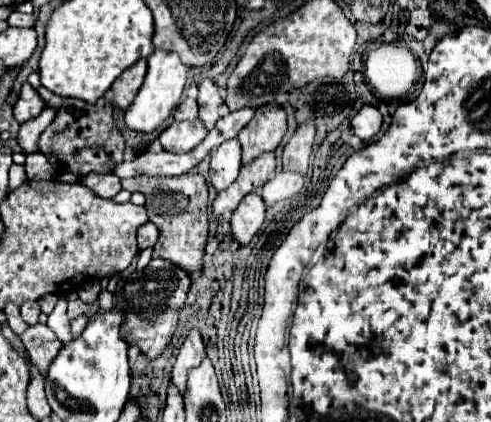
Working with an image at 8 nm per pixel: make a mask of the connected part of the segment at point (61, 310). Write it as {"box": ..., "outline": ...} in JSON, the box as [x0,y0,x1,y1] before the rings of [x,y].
{"box":[47,297,71,343],"outline":[[[59,297],[57,307],[53,309],[53,313],[47,319],[47,325],[59,335],[60,341],[63,341],[63,343],[69,342],[71,329],[69,329],[69,317],[67,317],[67,301],[63,297]]]}

